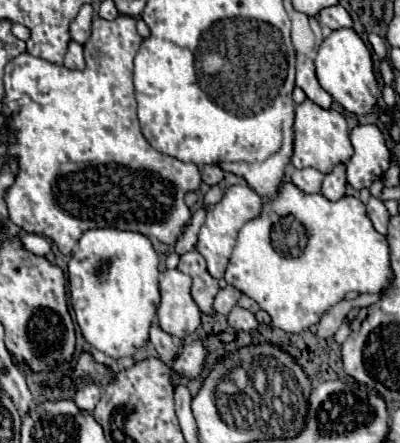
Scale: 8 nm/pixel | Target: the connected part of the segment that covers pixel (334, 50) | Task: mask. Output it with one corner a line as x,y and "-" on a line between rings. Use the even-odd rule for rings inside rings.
354,29
332,31
320,45
314,63
316,63
316,75
318,75
320,85
346,111
354,115
368,115
376,109
380,101
380,83
374,71
374,61
366,43
358,37

